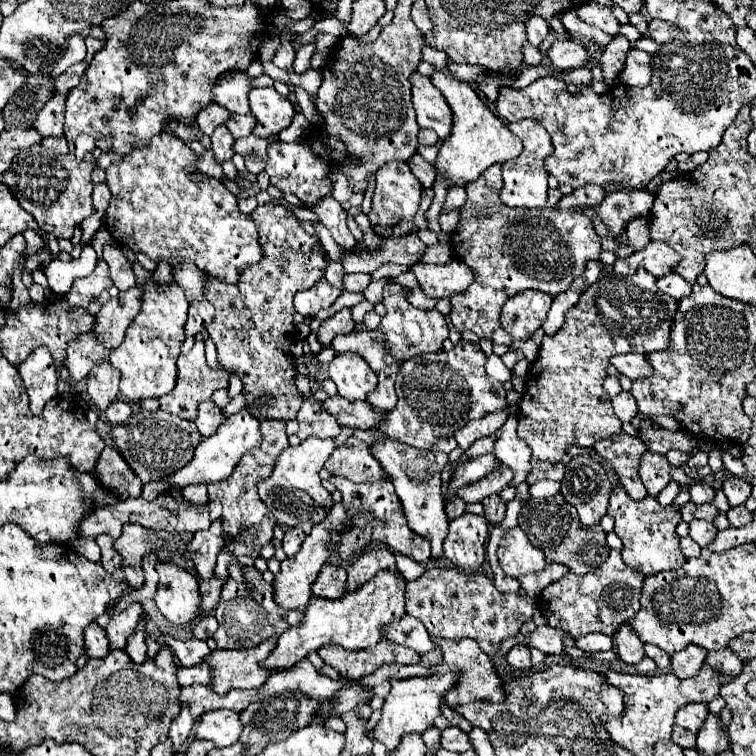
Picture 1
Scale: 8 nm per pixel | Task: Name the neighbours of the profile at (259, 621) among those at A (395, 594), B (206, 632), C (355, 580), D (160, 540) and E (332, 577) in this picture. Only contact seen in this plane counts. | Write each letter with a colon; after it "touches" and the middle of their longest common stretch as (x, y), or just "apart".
A: touches (292, 626)
B: touches (217, 623)
C: apart
D: apart
E: apart

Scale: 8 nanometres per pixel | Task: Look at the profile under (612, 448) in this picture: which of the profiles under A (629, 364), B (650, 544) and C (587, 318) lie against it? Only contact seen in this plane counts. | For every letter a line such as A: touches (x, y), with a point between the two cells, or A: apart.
A: apart
B: touches (630, 496)
C: touches (605, 439)

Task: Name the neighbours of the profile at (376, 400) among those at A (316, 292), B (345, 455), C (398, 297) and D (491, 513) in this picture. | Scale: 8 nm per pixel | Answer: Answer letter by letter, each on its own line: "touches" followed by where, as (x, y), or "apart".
A: apart
B: apart
C: touches (389, 366)
D: apart

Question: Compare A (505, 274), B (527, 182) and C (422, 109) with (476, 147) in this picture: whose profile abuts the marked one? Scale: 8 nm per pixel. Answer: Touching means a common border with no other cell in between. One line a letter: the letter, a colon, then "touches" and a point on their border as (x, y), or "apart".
A: touches (482, 173)
B: touches (519, 139)
C: touches (447, 105)

